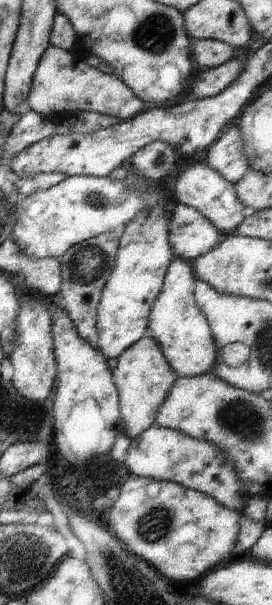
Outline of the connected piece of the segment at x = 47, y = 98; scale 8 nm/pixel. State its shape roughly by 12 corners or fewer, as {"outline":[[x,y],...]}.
{"outline":[[49,44],[31,110],[130,120],[143,103],[116,75]]}

